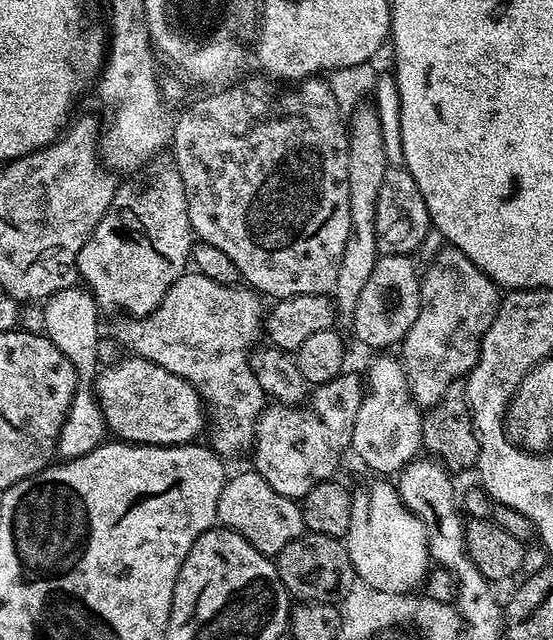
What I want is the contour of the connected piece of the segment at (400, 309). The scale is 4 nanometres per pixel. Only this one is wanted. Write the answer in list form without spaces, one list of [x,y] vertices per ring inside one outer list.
[[[380,255],[361,298],[357,298],[357,310],[349,317],[349,324],[355,336],[367,348],[391,350],[391,347],[402,345],[409,334],[409,326],[417,319],[419,313],[420,273],[415,273],[414,259],[411,256]]]

